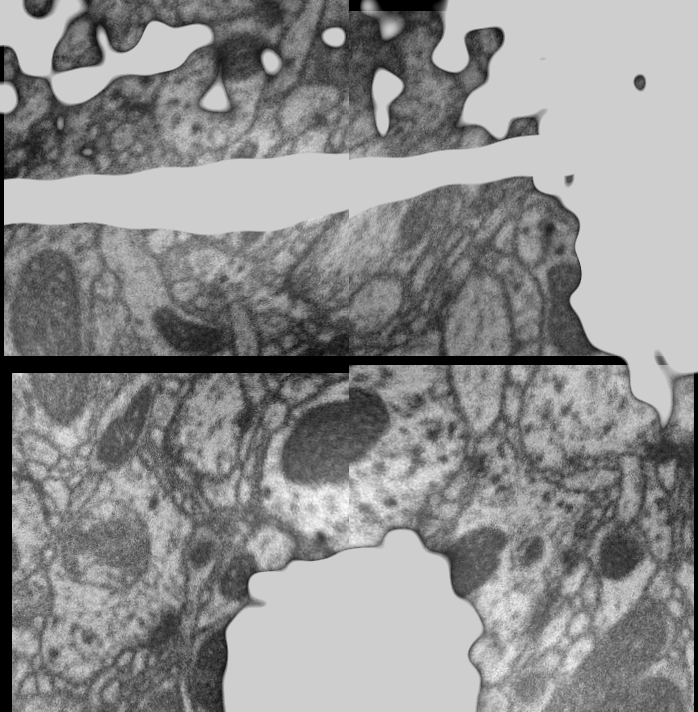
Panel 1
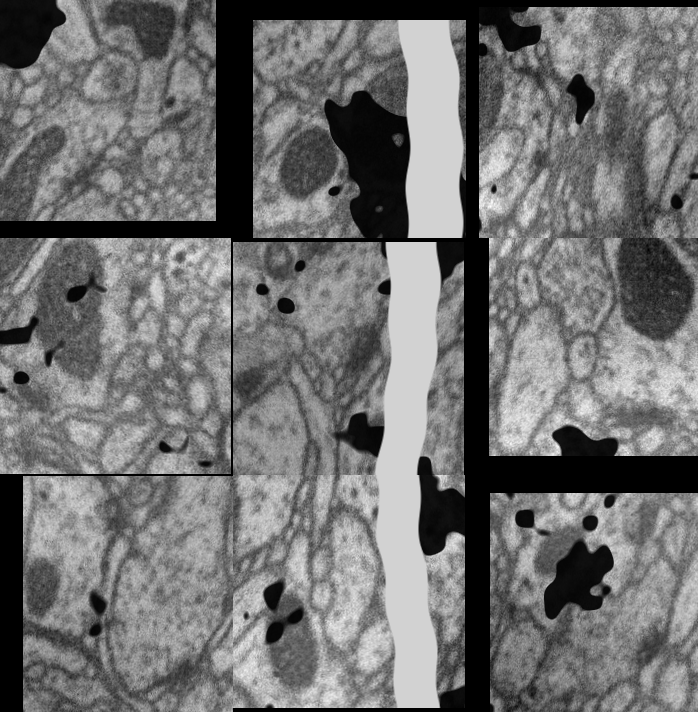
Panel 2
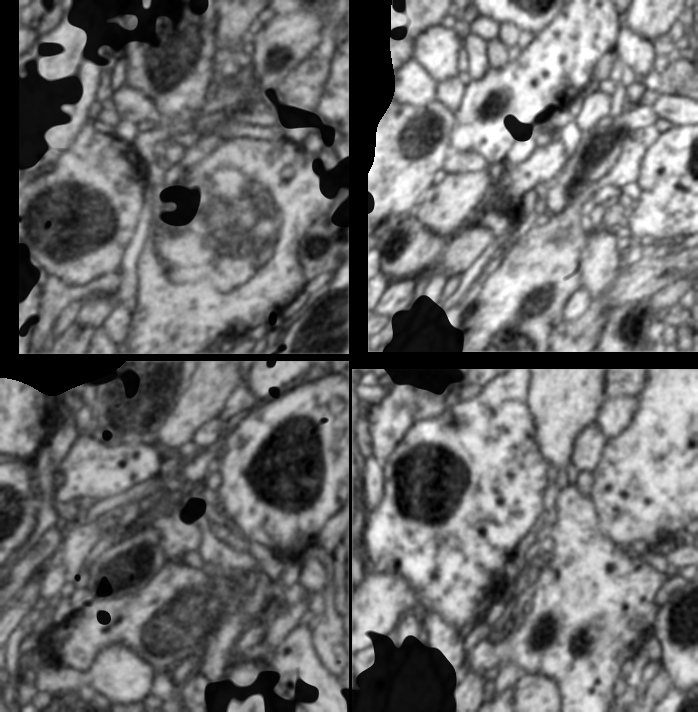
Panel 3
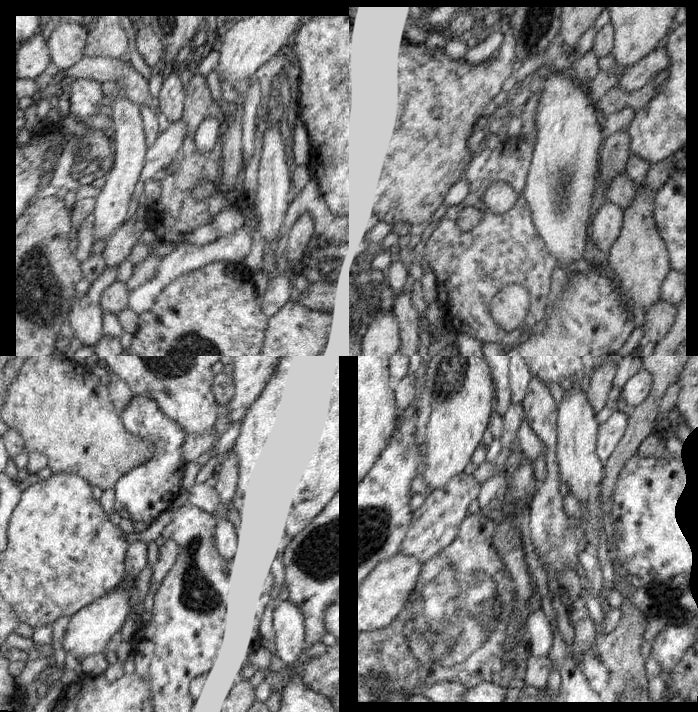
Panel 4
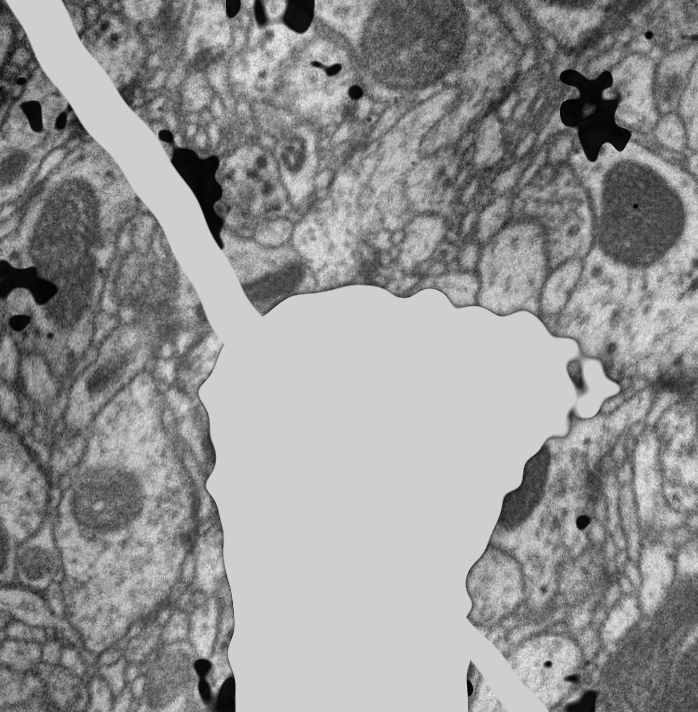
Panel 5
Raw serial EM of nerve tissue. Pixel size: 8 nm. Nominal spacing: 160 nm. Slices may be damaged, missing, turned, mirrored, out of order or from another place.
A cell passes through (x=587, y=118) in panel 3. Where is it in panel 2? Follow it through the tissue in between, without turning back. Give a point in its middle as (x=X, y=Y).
(x=112, y=77)

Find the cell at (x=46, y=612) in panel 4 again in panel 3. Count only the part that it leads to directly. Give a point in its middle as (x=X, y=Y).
(x=225, y=267)

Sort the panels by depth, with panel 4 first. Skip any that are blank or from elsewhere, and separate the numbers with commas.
4, 2, 5, 1, 3

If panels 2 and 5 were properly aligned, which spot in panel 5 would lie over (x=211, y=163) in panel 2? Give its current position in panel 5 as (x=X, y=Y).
(x=248, y=99)

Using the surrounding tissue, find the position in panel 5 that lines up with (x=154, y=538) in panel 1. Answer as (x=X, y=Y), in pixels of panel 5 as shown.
(x=165, y=476)

